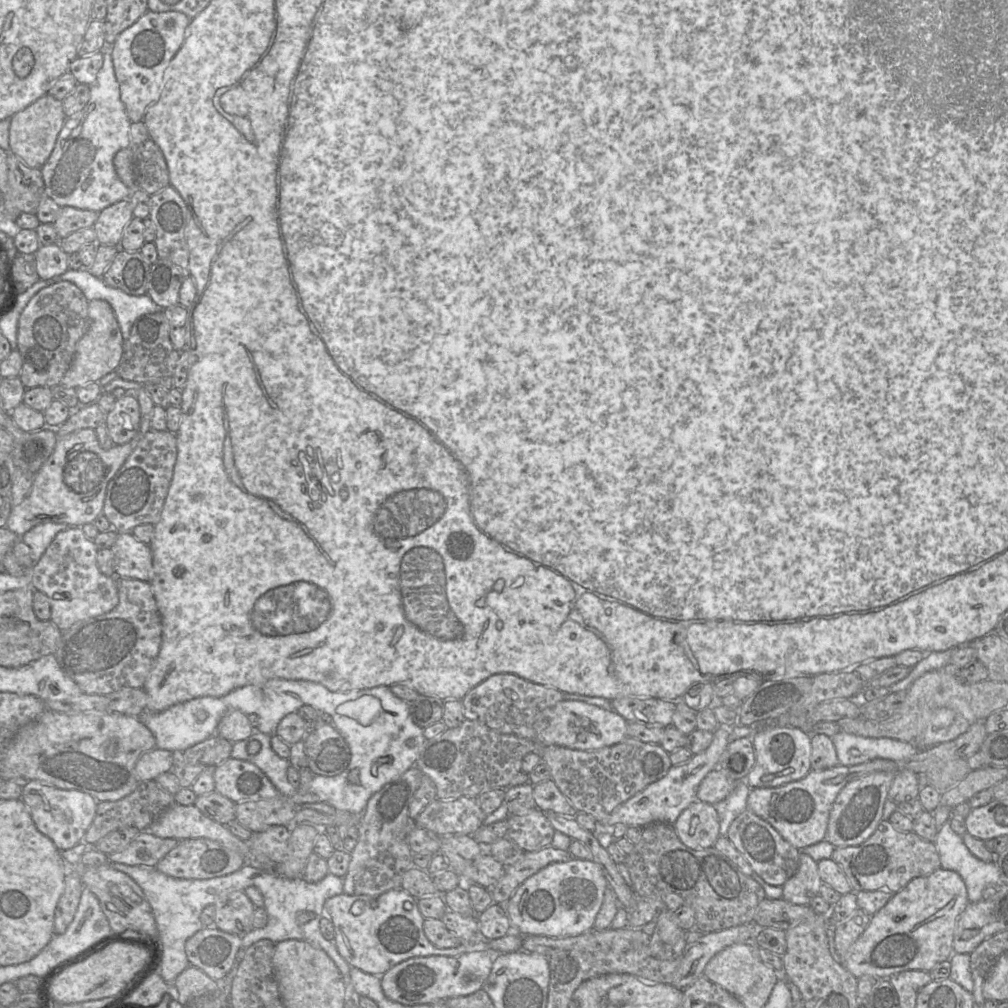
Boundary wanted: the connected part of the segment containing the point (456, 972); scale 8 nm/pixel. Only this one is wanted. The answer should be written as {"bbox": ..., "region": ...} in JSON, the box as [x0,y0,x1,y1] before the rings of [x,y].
{"bbox":[380,950,494,1006],"region":[[[476,950],[455,957],[432,955],[409,958],[380,976],[381,987],[388,999],[407,1006],[468,996],[482,989],[490,975],[494,956],[486,950]]]}

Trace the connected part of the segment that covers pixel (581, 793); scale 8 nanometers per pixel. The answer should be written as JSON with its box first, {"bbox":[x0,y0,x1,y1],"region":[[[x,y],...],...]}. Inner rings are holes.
{"bbox":[542,737,672,823],"region":[[[632,737],[612,746],[588,751],[546,746],[542,761],[550,770],[551,780],[577,812],[591,815],[598,823],[619,805],[665,777],[672,766],[669,753],[659,744],[645,743]]]}

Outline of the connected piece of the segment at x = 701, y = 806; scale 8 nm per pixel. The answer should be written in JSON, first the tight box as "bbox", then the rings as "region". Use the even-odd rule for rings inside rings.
{"bbox":[673,801,720,850],"region":[[[701,801],[686,808],[673,826],[681,842],[694,850],[714,847],[720,836],[719,817],[715,807]]]}

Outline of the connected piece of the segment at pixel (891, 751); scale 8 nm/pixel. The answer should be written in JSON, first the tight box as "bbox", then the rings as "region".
{"bbox":[833,731,919,766],"region":[[[839,731],[833,737],[838,762],[843,766],[862,764],[873,759],[908,760],[919,749],[913,744],[892,738],[871,738]]]}

